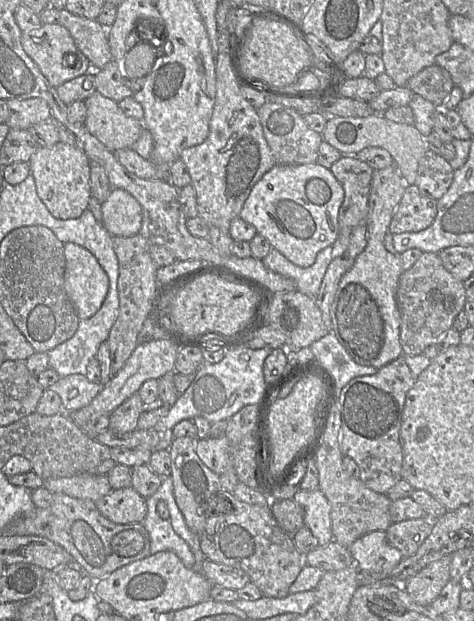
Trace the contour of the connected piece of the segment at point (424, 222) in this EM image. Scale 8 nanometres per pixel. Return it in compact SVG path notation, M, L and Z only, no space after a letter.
M407 185L398 204L388 232L420 232L428 228L437 215L437 200L420 194L416 185Z

